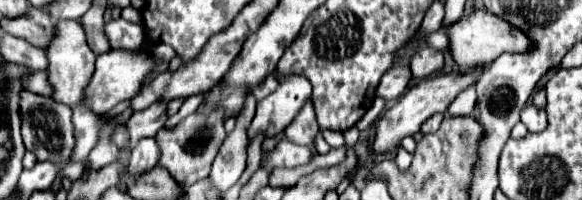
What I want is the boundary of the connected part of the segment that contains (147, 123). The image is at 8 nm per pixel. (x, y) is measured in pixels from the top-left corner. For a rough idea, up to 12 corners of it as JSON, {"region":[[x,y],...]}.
{"region":[[155,103],[127,119],[131,147],[155,137],[167,123],[167,103]]}

